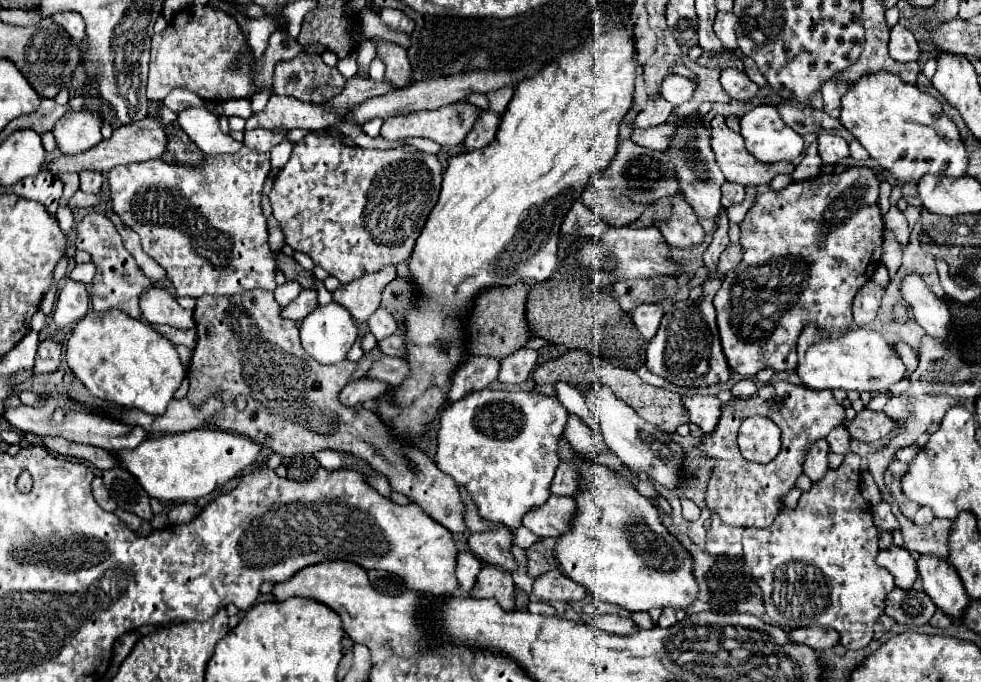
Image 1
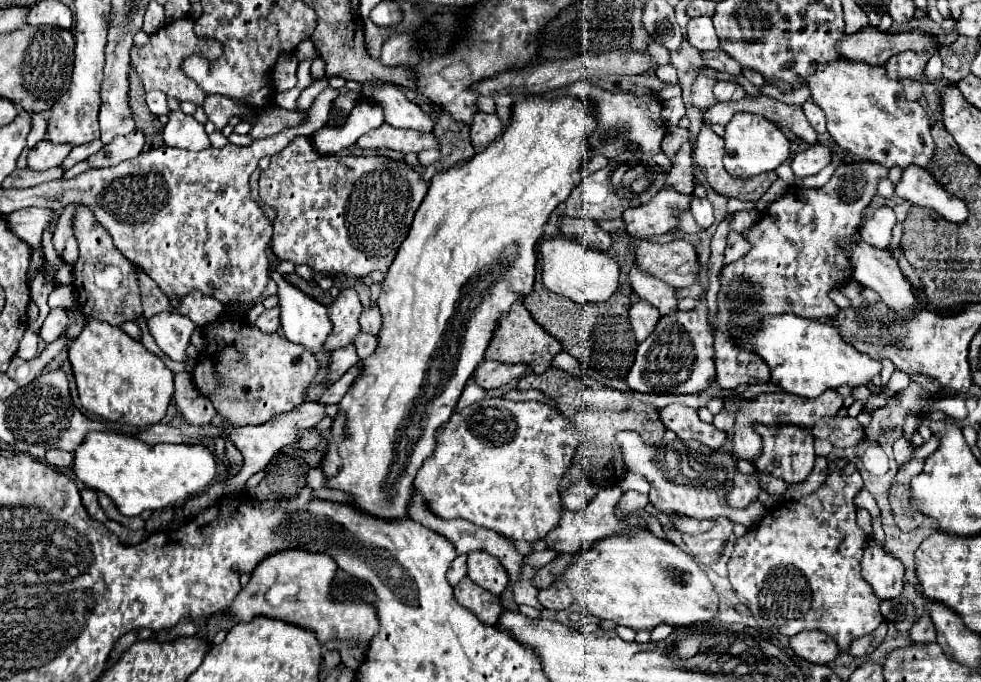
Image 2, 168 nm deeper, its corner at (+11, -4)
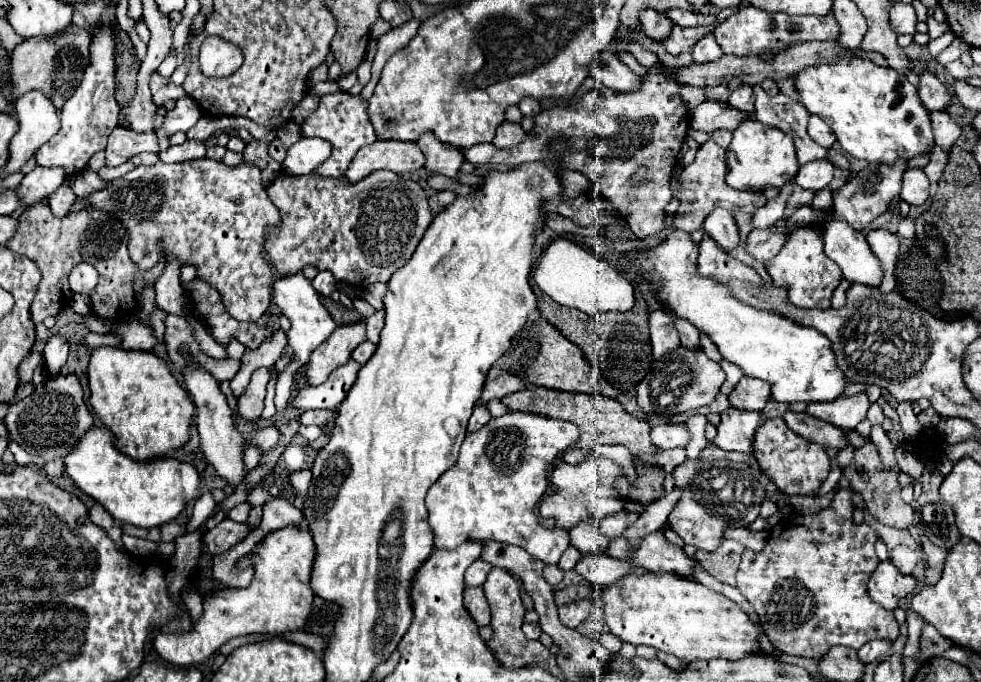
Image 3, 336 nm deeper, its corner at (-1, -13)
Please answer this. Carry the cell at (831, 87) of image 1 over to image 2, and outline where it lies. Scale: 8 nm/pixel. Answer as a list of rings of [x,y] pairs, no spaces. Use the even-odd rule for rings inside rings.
[[[807,99],[807,101],[801,105],[801,109],[803,109],[809,125],[811,125],[817,133],[825,133],[825,131],[827,131],[827,129],[825,129],[825,123],[827,123],[827,121],[825,121],[825,115],[823,115],[823,111],[821,111],[811,99]]]

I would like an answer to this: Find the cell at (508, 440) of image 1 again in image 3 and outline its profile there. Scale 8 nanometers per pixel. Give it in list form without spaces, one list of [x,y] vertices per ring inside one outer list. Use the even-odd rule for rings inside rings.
[[[509,412],[501,418],[491,418],[481,430],[477,432],[469,432],[461,444],[461,452],[459,452],[459,458],[457,458],[457,464],[455,468],[449,468],[427,492],[427,498],[425,498],[425,504],[427,504],[427,510],[429,510],[429,526],[433,530],[433,538],[435,538],[435,546],[437,548],[455,548],[459,546],[461,542],[465,540],[497,540],[497,542],[505,542],[505,544],[513,544],[513,546],[521,546],[525,548],[533,558],[545,562],[545,564],[557,564],[561,554],[567,550],[569,546],[569,532],[563,530],[563,528],[545,528],[539,524],[539,514],[537,508],[539,508],[539,502],[543,498],[543,494],[547,492],[549,488],[549,470],[553,466],[553,462],[559,458],[561,452],[565,452],[567,448],[573,448],[579,440],[579,426],[575,426],[573,422],[565,422],[565,420],[555,420],[555,418],[549,418],[549,416],[541,416],[541,414],[531,414],[531,412]]]

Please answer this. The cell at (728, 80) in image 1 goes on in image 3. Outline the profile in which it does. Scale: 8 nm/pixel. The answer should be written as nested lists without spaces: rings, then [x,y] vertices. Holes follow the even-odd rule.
[[[741,84],[739,88],[735,88],[727,100],[733,108],[737,110],[743,110],[743,112],[753,112],[753,104],[755,104],[755,98],[753,98],[753,90],[749,84]]]

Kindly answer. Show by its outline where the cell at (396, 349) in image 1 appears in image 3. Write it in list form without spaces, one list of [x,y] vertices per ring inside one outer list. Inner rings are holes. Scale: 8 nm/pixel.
[[[361,342],[355,350],[353,350],[353,354],[351,354],[351,358],[355,360],[355,362],[359,362],[359,364],[365,364],[373,354],[375,354],[375,350],[377,350],[377,344],[373,344],[373,342]]]

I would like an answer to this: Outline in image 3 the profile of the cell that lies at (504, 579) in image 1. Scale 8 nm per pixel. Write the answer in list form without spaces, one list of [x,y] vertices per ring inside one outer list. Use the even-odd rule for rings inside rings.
[[[465,588],[463,598],[465,598],[465,608],[471,612],[471,616],[477,620],[477,624],[489,626],[491,624],[491,608],[483,594],[483,588]]]

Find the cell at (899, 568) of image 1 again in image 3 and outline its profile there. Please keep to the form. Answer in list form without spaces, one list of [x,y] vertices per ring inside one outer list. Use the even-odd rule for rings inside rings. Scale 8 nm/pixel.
[[[889,560],[879,562],[877,570],[869,578],[869,596],[873,602],[893,612],[899,606],[899,600],[911,594],[917,586],[915,576],[901,574]]]

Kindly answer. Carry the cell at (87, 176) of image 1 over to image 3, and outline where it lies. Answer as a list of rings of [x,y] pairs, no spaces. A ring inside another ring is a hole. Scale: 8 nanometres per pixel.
[[[77,264],[69,274],[71,290],[81,292],[85,296],[89,296],[93,292],[93,288],[97,286],[97,280],[99,280],[99,272],[91,264]]]

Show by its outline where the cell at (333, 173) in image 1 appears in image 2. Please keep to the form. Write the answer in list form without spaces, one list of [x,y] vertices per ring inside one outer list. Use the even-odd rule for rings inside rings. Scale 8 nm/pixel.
[[[295,137],[285,149],[281,149],[281,153],[275,153],[271,157],[271,163],[265,171],[261,171],[261,179],[259,179],[259,195],[261,195],[261,201],[275,207],[277,209],[277,217],[273,221],[273,237],[271,237],[271,249],[275,253],[275,257],[279,261],[291,261],[293,265],[309,265],[311,269],[315,269],[317,273],[325,273],[325,275],[349,275],[349,277],[365,277],[369,275],[371,271],[381,271],[385,273],[389,269],[389,265],[393,263],[395,255],[397,255],[397,249],[399,245],[405,241],[407,233],[409,233],[409,227],[411,227],[411,221],[413,221],[413,215],[417,211],[417,207],[421,205],[423,197],[427,195],[427,183],[421,179],[421,173],[415,171],[415,169],[409,169],[405,165],[405,161],[393,161],[393,159],[387,159],[387,157],[339,157],[339,155],[321,155],[317,153],[309,139],[307,137]],[[357,185],[357,199],[349,199],[353,189]]]

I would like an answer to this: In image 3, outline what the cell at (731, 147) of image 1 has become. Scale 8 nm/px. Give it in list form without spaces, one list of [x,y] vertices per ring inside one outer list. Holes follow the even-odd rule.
[[[707,140],[695,160],[685,166],[685,170],[681,172],[681,190],[677,194],[677,198],[681,200],[681,206],[677,210],[677,220],[675,220],[675,226],[679,230],[685,230],[685,232],[693,232],[693,230],[699,230],[705,216],[713,210],[713,208],[727,208],[731,212],[747,212],[747,214],[753,214],[755,210],[759,210],[765,202],[767,202],[767,196],[763,192],[755,192],[755,190],[735,190],[731,188],[727,182],[725,182],[725,174],[727,174],[727,164],[725,164],[725,154],[727,150],[717,146],[713,140]]]

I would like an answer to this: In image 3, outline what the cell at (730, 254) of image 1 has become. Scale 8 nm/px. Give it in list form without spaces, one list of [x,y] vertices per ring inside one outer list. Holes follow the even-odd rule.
[[[751,230],[747,236],[745,252],[751,254],[755,260],[769,262],[785,244],[785,232],[771,232],[771,230]]]

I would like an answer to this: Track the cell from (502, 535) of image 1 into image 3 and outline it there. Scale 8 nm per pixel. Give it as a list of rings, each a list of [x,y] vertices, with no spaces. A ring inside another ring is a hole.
[[[493,568],[483,584],[485,590],[485,598],[491,604],[491,628],[495,630],[493,640],[489,640],[489,648],[497,654],[497,658],[505,664],[505,666],[527,666],[527,664],[535,664],[541,660],[549,658],[549,648],[543,646],[539,640],[529,640],[525,638],[525,634],[521,632],[521,624],[523,624],[523,616],[525,616],[525,608],[521,604],[519,598],[519,584],[517,580],[501,570],[501,568]]]

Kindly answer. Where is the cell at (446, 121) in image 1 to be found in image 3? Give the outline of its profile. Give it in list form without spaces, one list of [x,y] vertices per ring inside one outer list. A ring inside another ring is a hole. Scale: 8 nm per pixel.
[[[375,140],[363,146],[353,158],[349,172],[345,176],[349,182],[357,182],[371,174],[373,170],[393,170],[393,172],[413,172],[425,166],[425,156],[415,142],[401,140]]]

